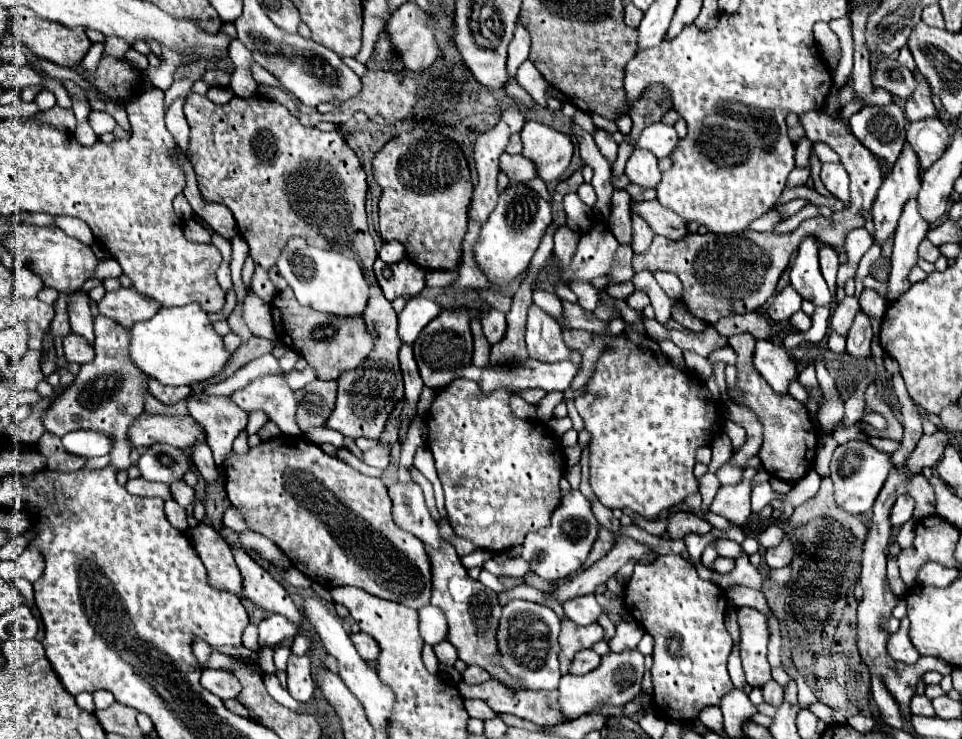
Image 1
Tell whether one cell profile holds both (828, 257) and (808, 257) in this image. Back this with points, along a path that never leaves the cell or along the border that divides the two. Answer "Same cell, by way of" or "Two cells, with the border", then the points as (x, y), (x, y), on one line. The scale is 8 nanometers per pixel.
Two cells, with the border (820, 245), (820, 271), (822, 272), (822, 275), (824, 276), (826, 283), (828, 284), (830, 293), (834, 296)

